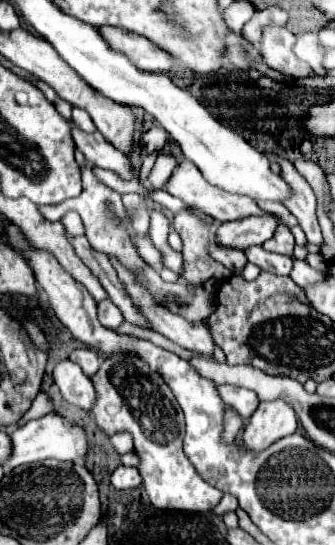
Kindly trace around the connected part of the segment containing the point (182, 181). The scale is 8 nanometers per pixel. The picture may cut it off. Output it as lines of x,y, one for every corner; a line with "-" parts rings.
182,160
178,164
178,168
174,170
172,178
168,180
168,184
164,186
172,196
184,200
188,206
212,216
214,220
218,222
228,222
228,220
238,220
238,218
248,218
248,216
266,216
268,212
260,210
258,204
254,200
248,200
244,196
236,196
236,194
230,194
230,192
224,192
222,188
216,188
212,184
208,184
204,180
204,176
200,174
200,170
190,162
190,160

